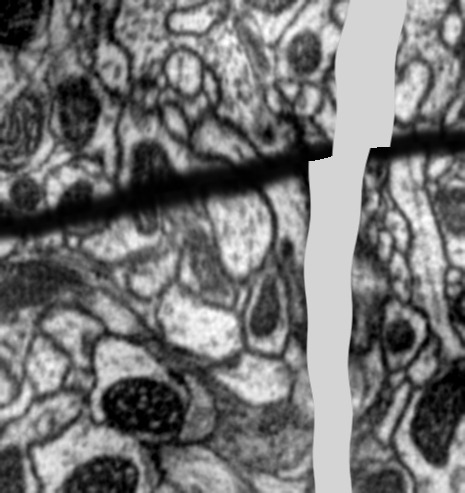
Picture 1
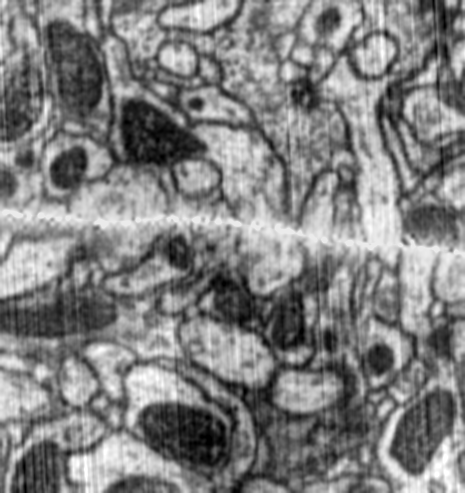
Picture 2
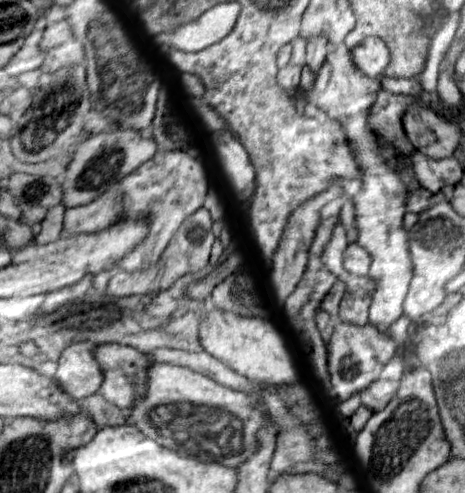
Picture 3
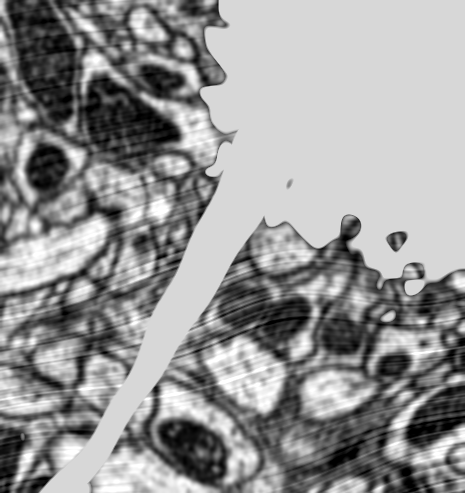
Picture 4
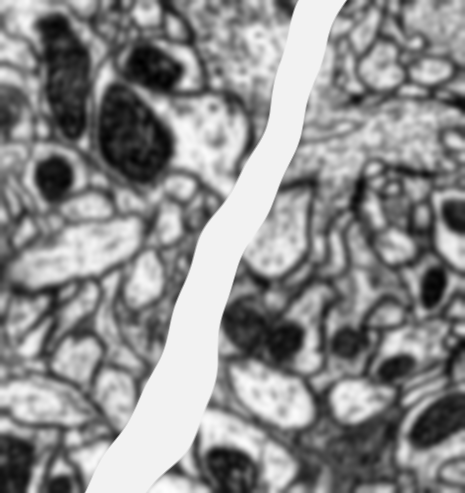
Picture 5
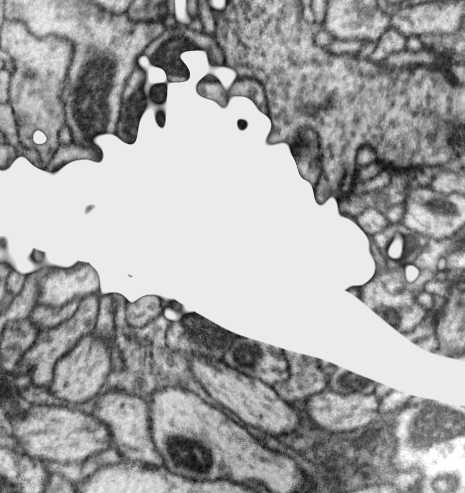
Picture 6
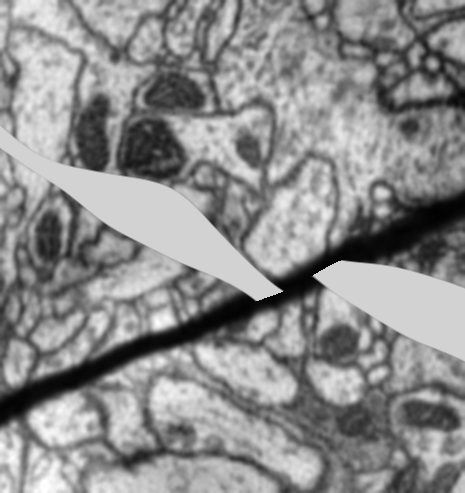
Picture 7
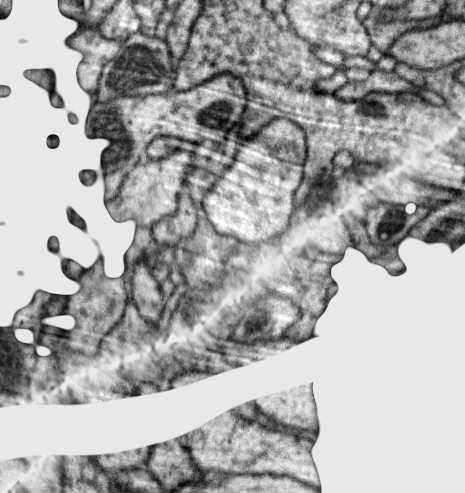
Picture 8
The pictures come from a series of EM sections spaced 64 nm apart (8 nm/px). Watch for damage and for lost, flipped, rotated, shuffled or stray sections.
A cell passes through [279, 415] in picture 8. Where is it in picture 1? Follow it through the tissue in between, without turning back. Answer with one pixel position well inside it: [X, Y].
[190, 326]

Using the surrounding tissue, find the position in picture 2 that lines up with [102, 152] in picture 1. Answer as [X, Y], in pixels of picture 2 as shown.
[102, 114]

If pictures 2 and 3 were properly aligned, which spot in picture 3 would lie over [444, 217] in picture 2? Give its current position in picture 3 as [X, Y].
[455, 228]

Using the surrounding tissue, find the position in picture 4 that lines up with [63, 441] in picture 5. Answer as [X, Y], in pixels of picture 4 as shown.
[49, 433]

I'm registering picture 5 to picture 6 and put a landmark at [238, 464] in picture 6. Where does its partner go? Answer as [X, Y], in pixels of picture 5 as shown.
[273, 478]

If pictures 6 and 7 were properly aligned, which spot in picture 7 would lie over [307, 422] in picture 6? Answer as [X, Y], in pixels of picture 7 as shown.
[296, 389]

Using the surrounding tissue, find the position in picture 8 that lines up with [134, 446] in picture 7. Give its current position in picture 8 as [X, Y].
[167, 471]

